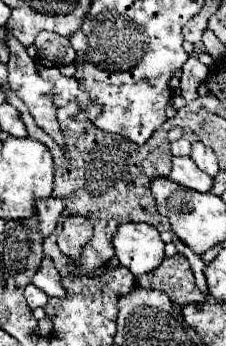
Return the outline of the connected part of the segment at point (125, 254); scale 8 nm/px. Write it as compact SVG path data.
M123 224L113 236L113 250L135 278L155 270L165 258L165 244L151 224Z

